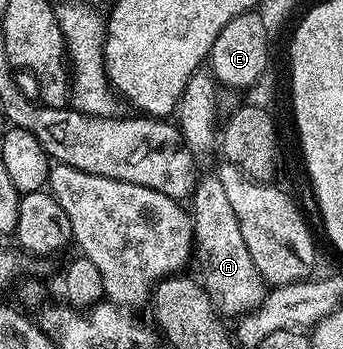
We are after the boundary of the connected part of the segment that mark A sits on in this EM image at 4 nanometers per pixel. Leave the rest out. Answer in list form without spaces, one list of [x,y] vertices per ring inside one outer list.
[[[217,173],[206,174],[203,178],[201,175],[195,181],[194,193],[188,199],[188,210],[192,215],[192,236],[197,251],[200,250],[200,281],[211,302],[223,315],[249,314],[266,298],[268,283],[260,276],[256,264],[252,264],[248,244],[244,244],[240,224],[236,224],[236,212],[232,212],[232,204],[228,204],[228,192],[224,192],[224,184]]]

